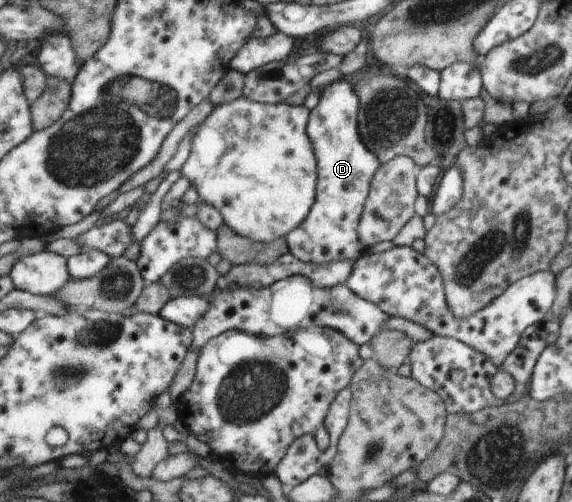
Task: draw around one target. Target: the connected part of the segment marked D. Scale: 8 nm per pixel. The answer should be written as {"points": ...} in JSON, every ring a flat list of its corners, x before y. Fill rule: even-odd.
{"points":[[341,79,322,92,319,107,312,109,308,132,320,162,319,193,312,213,295,231,286,236,290,251,301,261,328,264,357,260,362,253,359,238,360,217,370,183,381,166,379,156,361,139,358,130,360,98,351,81]]}

